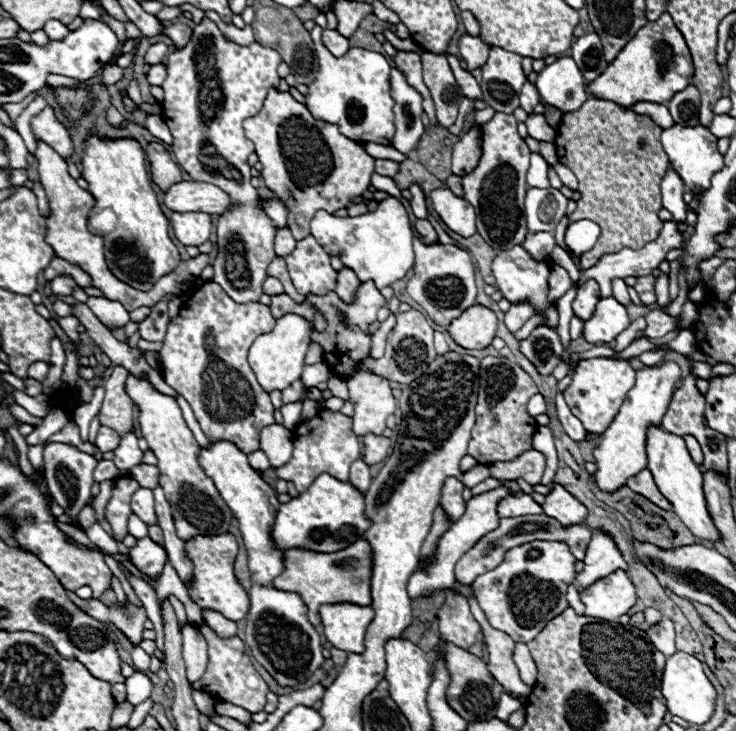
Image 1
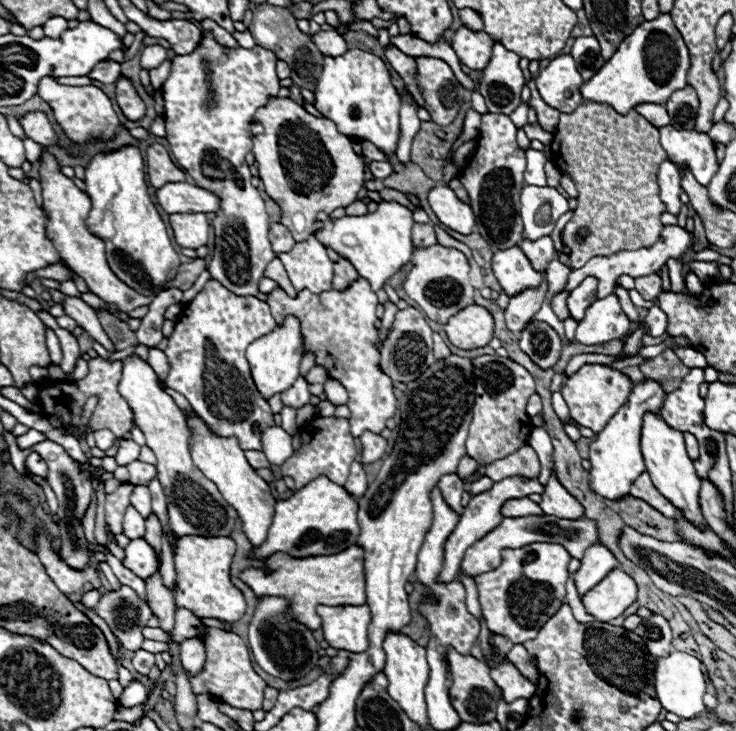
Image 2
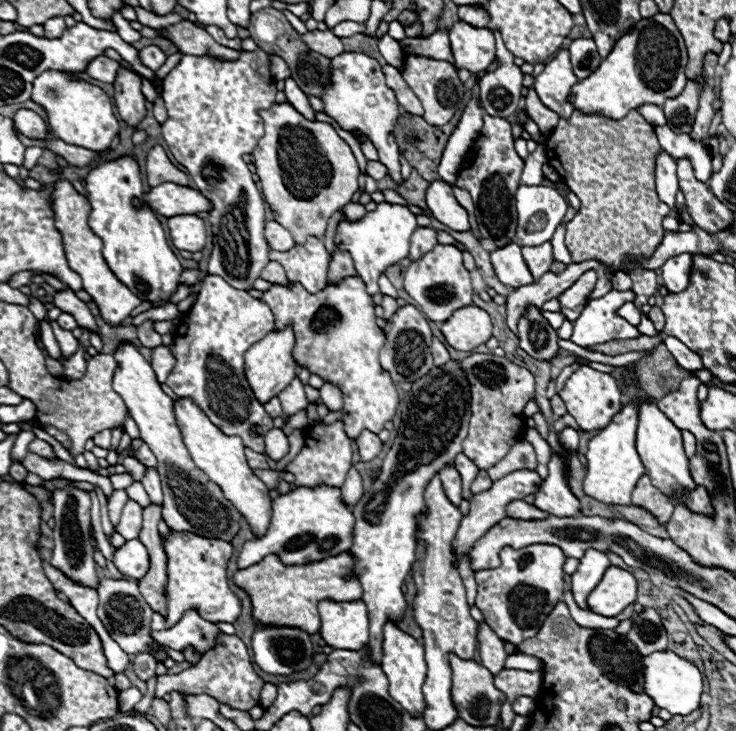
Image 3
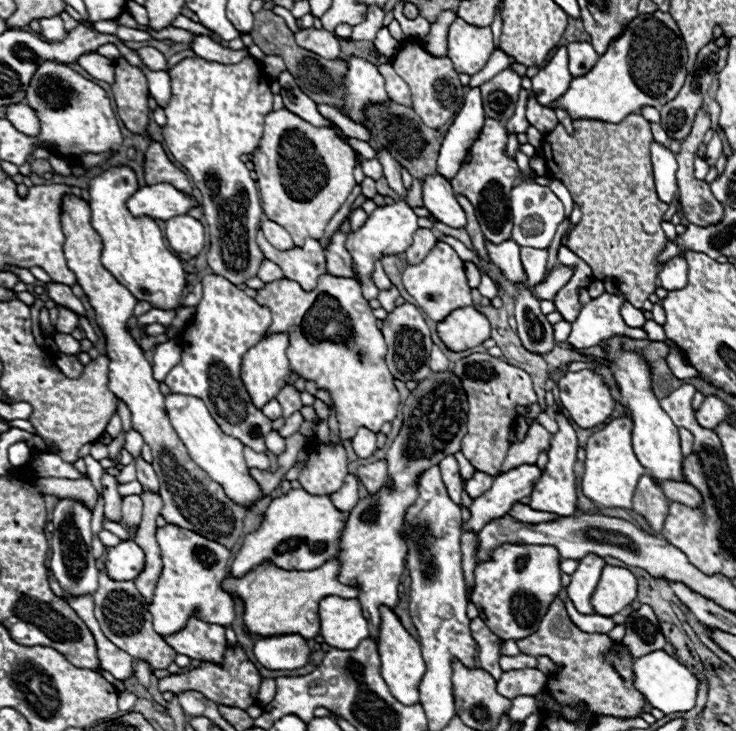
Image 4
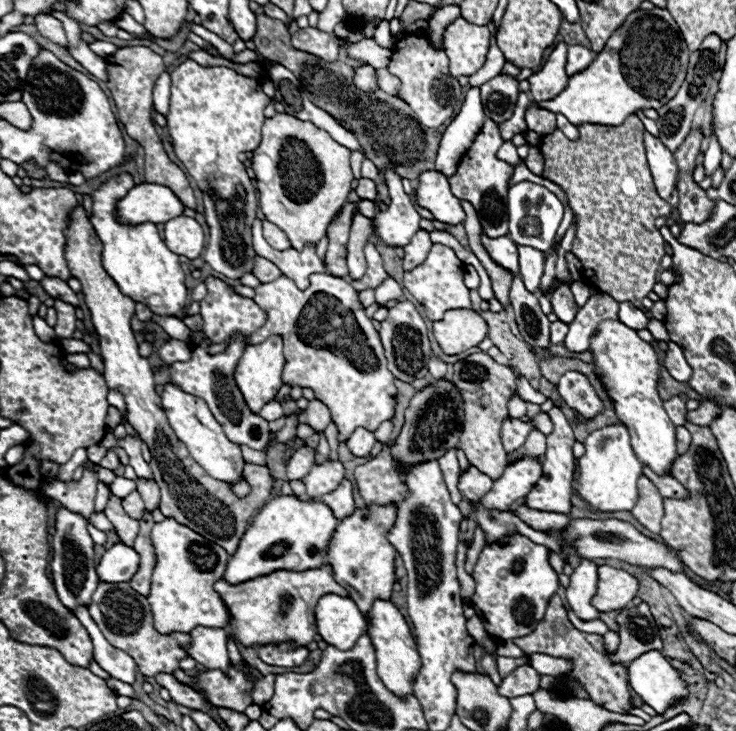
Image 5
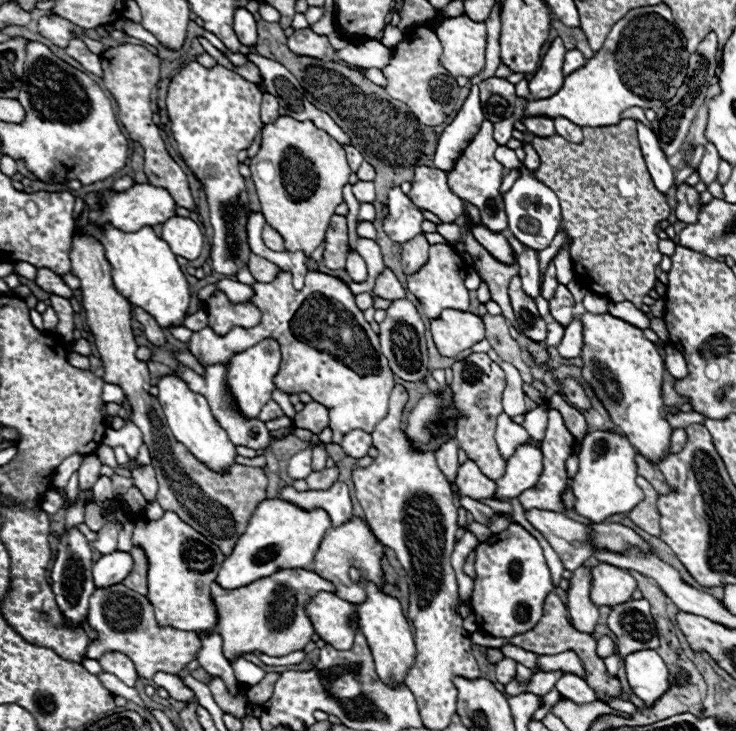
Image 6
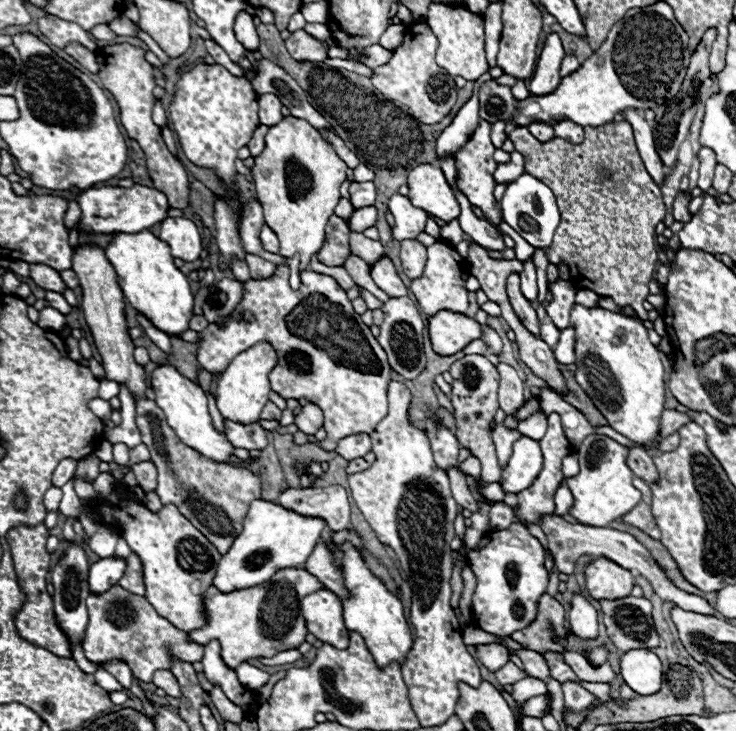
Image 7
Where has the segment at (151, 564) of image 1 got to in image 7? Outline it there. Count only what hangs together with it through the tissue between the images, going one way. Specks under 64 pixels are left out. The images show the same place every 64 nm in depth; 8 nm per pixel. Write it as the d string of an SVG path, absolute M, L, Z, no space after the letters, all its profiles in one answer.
M114 556L100 558L98 562L90 564L90 572L88 572L90 590L94 594L100 594L100 592L108 590L110 586L118 584L118 580L124 576L124 570L126 570L126 560L124 558L114 558Z

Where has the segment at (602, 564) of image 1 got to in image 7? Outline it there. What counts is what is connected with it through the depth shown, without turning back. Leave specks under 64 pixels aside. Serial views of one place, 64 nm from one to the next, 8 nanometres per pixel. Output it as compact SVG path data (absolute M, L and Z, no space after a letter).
M576 592L572 596L568 610L568 624L570 630L582 640L592 640L598 636L598 612L582 592Z

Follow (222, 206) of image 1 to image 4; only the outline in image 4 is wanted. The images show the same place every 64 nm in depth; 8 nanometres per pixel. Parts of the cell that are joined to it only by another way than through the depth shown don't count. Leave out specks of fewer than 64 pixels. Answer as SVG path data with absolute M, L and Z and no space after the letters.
M154 184L140 188L126 202L132 216L150 216L156 220L168 220L176 214L188 214L190 208L198 208L194 196L176 190L172 184Z

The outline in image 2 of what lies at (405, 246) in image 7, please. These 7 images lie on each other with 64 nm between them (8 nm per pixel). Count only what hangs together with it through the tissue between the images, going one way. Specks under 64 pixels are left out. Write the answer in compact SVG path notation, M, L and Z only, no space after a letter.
M414 222L412 234L414 234L414 236L412 236L414 246L434 246L434 244L436 244L436 234L434 234L432 224L420 224L420 222Z

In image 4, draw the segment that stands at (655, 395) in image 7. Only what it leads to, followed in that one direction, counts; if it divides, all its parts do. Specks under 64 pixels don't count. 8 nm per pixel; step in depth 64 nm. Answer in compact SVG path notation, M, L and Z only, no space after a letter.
M616 336L616 338L610 338L608 342L602 342L602 344L610 352L606 358L614 362L610 368L614 370L618 388L622 392L622 404L624 404L626 412L632 416L632 420L634 420L634 434L632 434L634 454L638 456L638 460L642 462L642 466L648 470L648 474L652 478L656 478L656 480L686 482L684 472L682 472L684 454L682 454L682 448L680 448L678 428L672 424L668 414L664 414L664 410L660 408L660 402L652 394L650 370L644 364L642 356L638 352L622 352L620 350L620 340L622 338Z

